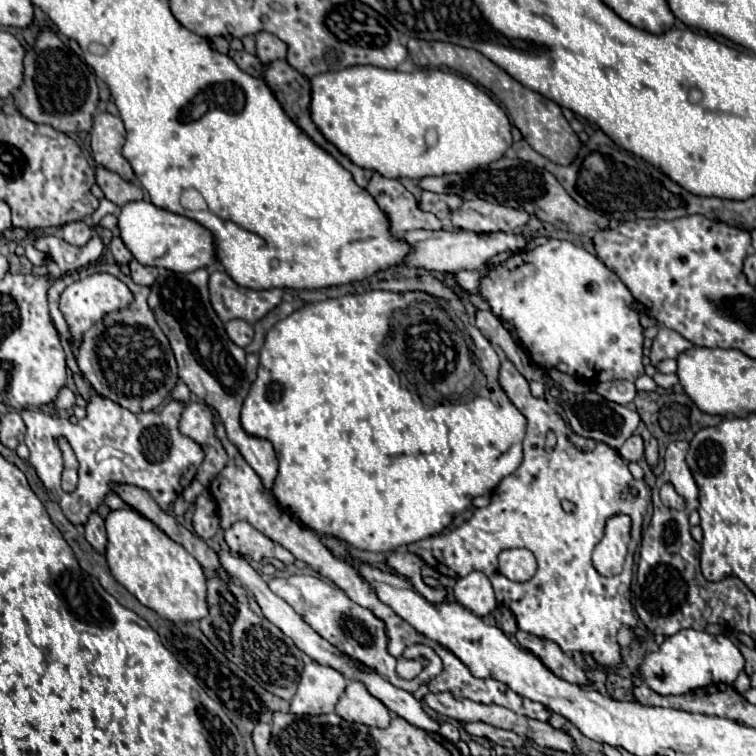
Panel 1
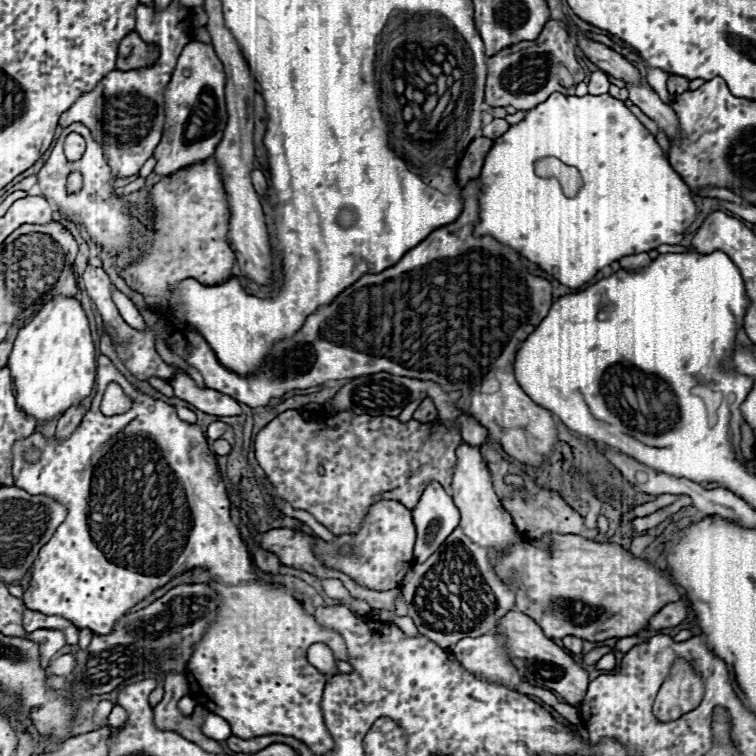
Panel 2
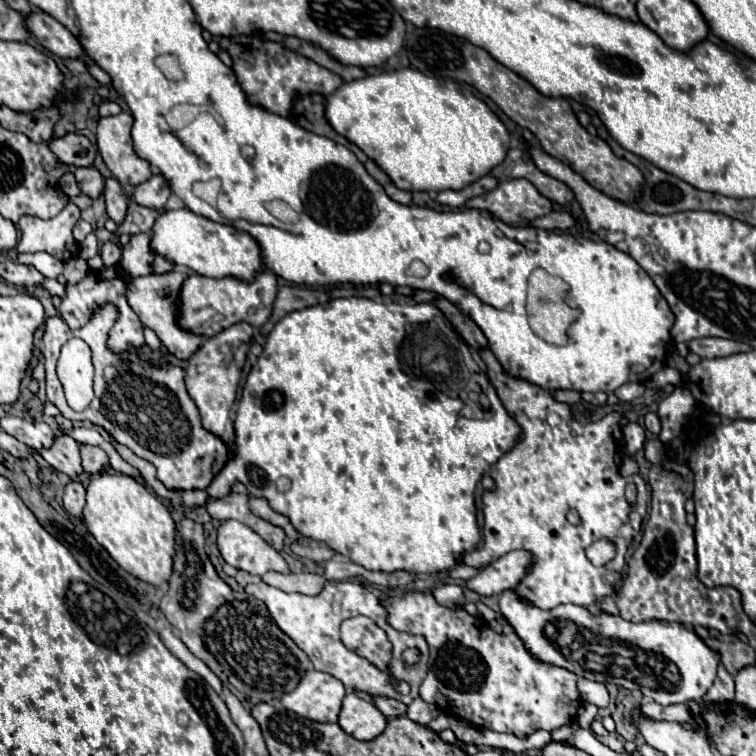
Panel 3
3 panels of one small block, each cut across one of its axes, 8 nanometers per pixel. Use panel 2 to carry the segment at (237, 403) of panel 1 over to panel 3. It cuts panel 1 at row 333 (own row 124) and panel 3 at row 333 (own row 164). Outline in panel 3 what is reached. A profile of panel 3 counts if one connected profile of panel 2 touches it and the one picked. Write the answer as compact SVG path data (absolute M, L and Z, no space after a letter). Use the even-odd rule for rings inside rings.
M166 272L166 274L152 274L152 276L140 276L140 278L126 278L126 300L130 308L138 314L140 322L156 332L160 342L180 360L186 360L200 344L200 336L192 336L190 332L184 332L176 324L176 312L178 312L178 294L180 284L184 282L184 274L180 272Z

